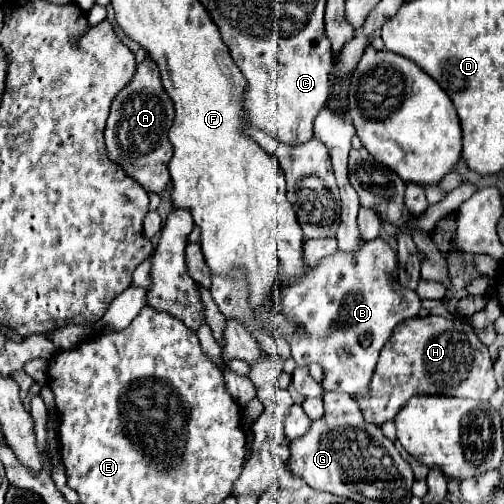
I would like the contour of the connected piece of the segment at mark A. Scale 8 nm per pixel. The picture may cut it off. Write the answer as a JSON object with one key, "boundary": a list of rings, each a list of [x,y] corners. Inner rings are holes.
{"boundary":[[[151,57],[137,65],[137,71],[129,85],[113,99],[111,113],[105,127],[107,155],[113,163],[119,163],[137,183],[149,193],[161,193],[169,183],[167,163],[173,155],[173,145],[167,139],[175,109],[173,101],[165,93],[159,77],[159,67]]]}

